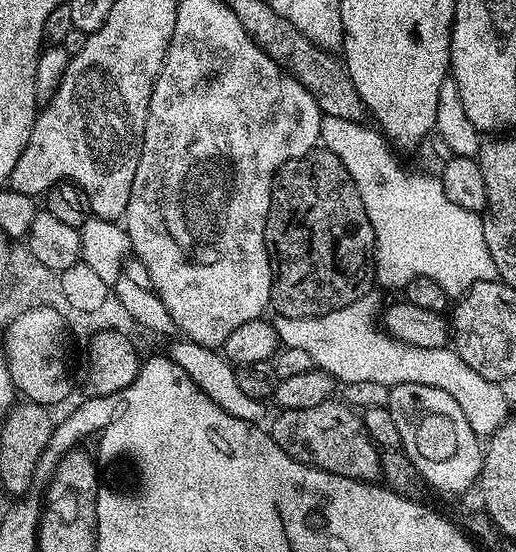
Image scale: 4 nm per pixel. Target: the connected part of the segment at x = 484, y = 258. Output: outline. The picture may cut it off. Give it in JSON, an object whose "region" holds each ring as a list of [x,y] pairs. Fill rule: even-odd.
{"region":[[[323,116],[320,144],[325,151],[336,154],[340,162],[344,162],[344,170],[352,174],[352,182],[356,182],[356,190],[360,190],[360,202],[364,203],[365,213],[372,223],[377,283],[400,290],[414,277],[428,277],[439,282],[451,298],[458,298],[476,282],[497,279],[495,263],[484,242],[482,216],[450,200],[437,175],[406,176],[386,137],[377,127],[367,124],[339,116]]]}

